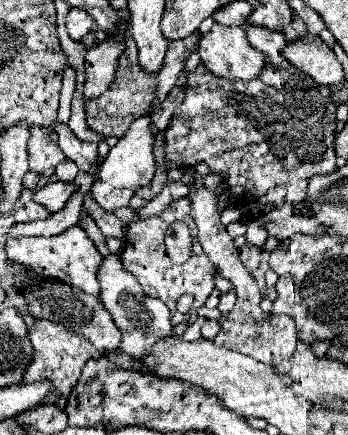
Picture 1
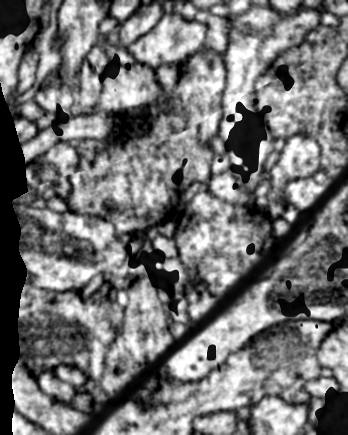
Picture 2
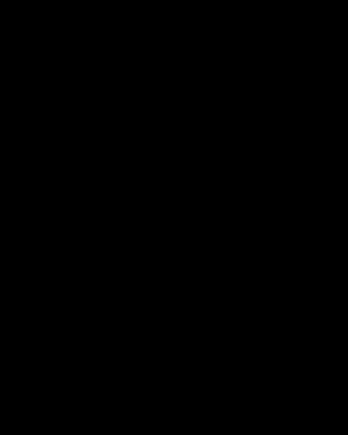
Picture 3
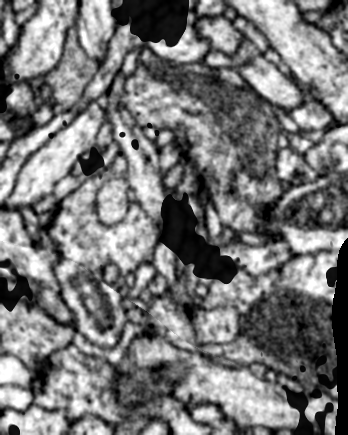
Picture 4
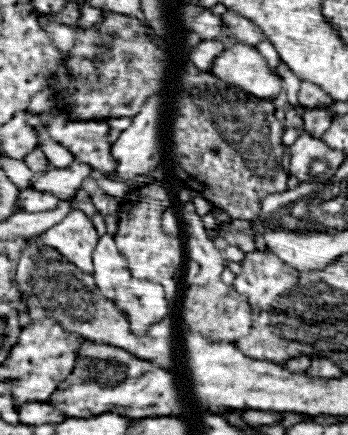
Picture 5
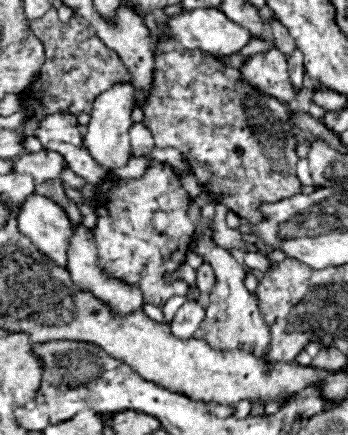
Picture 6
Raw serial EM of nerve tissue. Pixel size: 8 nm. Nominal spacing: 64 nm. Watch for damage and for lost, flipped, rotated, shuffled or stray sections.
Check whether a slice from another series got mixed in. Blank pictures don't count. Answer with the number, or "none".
none

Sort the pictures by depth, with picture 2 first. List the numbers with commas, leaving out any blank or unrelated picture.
2, 6, 5, 1, 4

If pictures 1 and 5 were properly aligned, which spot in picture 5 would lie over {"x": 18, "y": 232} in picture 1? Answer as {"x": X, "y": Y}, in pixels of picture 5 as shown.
{"x": 23, "y": 222}

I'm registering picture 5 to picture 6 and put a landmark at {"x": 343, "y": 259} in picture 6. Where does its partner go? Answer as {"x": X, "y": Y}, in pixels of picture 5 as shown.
{"x": 322, "y": 260}

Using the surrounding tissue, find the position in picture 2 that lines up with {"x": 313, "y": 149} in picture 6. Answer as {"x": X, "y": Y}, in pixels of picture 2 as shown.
{"x": 68, "y": 151}

